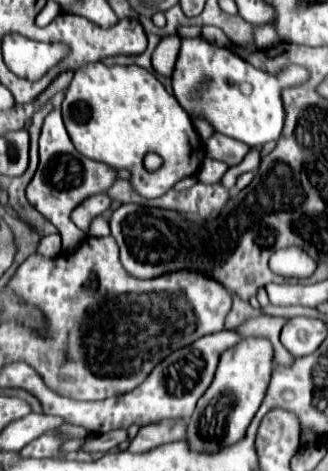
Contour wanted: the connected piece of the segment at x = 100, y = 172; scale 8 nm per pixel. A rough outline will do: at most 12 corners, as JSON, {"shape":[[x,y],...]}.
{"shape":[[60,110],[42,126],[26,198],[58,228],[64,252],[86,234],[70,212],[116,172],[82,156]]}

